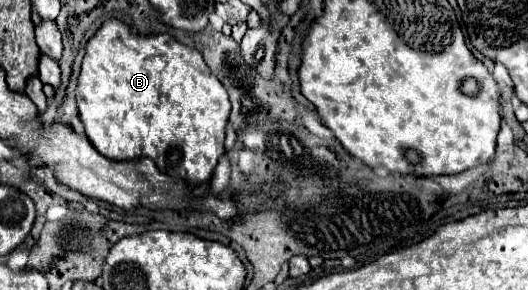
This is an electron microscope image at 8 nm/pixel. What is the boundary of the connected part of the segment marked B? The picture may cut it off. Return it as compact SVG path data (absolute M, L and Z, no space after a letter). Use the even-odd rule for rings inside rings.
M108 19L86 43L86 55L76 87L76 103L90 143L108 159L128 161L150 157L170 177L200 185L212 179L218 157L224 153L224 127L230 115L226 89L204 63L198 49L176 41L168 33L136 35L118 21Z

